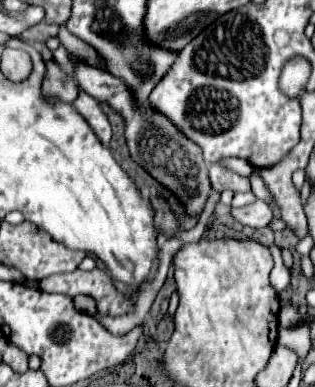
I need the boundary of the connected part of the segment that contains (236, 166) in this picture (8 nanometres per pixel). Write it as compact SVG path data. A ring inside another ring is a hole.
M227 158L223 164L229 166L233 172L237 172L237 174L241 174L241 176L249 176L251 170L253 170L253 166L251 166L249 162L245 162L245 160L237 160L237 158Z

